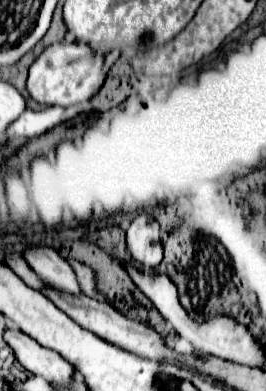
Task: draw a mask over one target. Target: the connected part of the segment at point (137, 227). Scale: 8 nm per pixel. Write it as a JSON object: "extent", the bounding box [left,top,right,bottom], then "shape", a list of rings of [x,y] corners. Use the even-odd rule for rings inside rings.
{"extent":[126,214,163,272],"shape":[[[140,214],[132,220],[126,232],[126,250],[142,272],[156,272],[163,259],[163,245],[160,244],[160,225],[152,216]]]}

